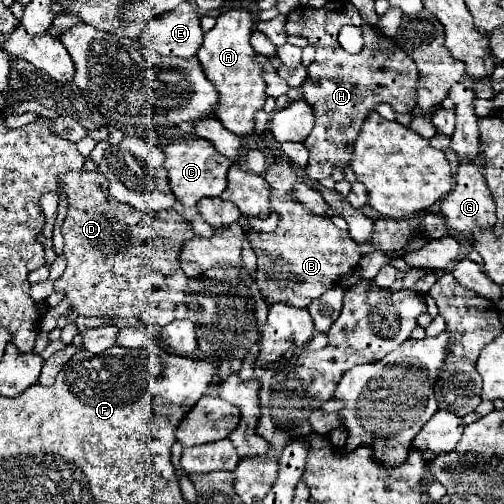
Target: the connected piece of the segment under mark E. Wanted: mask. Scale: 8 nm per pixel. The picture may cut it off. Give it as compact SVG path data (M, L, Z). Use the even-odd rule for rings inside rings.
M183 2L175 10L149 20L137 38L143 46L153 44L161 56L191 58L203 42L203 30L193 4Z

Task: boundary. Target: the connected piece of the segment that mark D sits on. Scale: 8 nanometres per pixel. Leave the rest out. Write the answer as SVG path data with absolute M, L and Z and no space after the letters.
M71 170L59 176L59 188L67 196L67 216L63 220L61 232L65 240L65 256L67 268L59 280L55 280L55 290L63 292L64 299L55 307L49 307L40 319L41 332L50 332L57 327L57 319L70 312L77 312L79 316L141 316L145 310L155 308L159 302L169 300L173 304L181 304L185 300L185 282L189 278L183 274L177 252L181 250L183 242L195 236L191 224L177 214L175 210L163 212L141 212L129 204L117 202L109 194L109 182L103 178L101 172L87 172L87 170Z

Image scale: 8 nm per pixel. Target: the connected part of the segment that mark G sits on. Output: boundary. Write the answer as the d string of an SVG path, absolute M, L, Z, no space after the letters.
M475 158L473 162L465 162L459 166L457 178L455 178L455 190L451 190L441 200L441 216L445 218L445 224L451 232L455 232L459 238L473 238L475 228L491 228L495 224L495 206L493 198L489 194L489 188L485 186L485 178L481 178L481 160Z

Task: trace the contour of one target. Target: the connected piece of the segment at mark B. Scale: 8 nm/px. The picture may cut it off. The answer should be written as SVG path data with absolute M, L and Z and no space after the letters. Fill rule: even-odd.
M287 160L271 164L265 174L265 180L271 188L269 198L275 210L279 212L279 224L277 230L271 234L251 230L249 240L251 240L251 248L257 254L255 282L259 284L261 294L269 306L277 302L285 302L297 308L307 308L313 298L321 296L327 288L337 284L345 274L353 272L363 254L376 250L383 252L401 250L407 246L413 234L417 234L417 230L423 228L421 218L405 218L405 220L383 218L375 221L370 241L358 244L349 236L349 232L339 230L331 222L331 218L315 216L303 204L293 200L291 186L299 182L293 164L289 164Z

